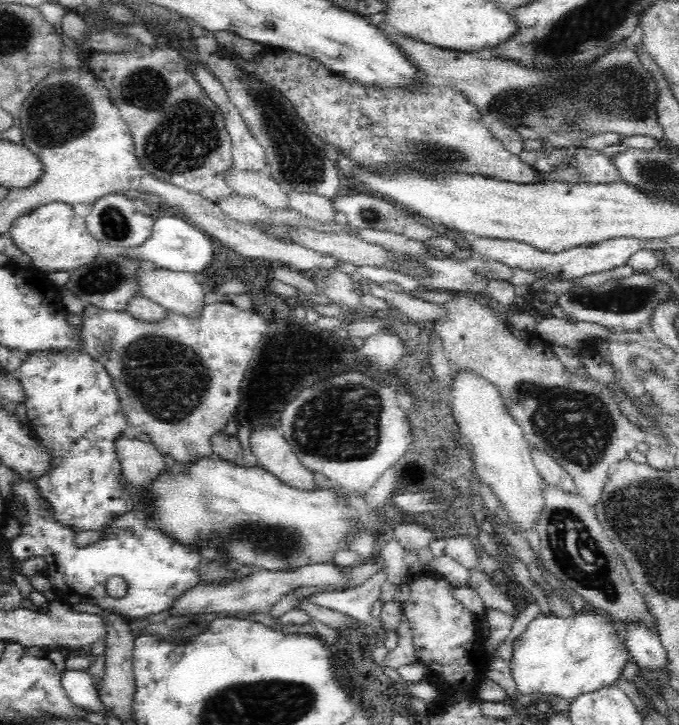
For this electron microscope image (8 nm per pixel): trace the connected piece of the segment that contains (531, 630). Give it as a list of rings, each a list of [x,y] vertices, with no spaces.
[[[583,608],[561,617],[558,612],[544,614],[541,611],[530,621],[523,634],[514,640],[514,657],[510,662],[510,670],[516,682],[516,688],[522,694],[531,690],[540,690],[568,700],[583,692],[614,686],[620,678],[624,677],[631,660],[629,644],[628,625],[607,613]]]

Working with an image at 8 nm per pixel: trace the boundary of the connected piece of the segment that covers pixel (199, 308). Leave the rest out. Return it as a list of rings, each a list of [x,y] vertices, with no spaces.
[[[149,268],[148,272],[143,273],[142,280],[143,296],[162,306],[168,313],[184,317],[190,322],[198,322],[204,317],[204,308],[207,306],[206,300],[204,300],[206,292],[192,274],[169,269],[152,270]]]

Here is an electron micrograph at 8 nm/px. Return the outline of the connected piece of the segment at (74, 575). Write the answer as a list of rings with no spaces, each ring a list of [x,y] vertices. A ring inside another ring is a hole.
[[[17,480],[14,484],[13,498],[23,500],[24,507],[28,511],[28,518],[25,526],[22,526],[22,533],[10,541],[10,554],[13,560],[24,562],[30,556],[44,556],[47,562],[45,575],[56,588],[57,598],[73,606],[75,604],[95,604],[96,606],[112,607],[118,609],[126,618],[146,618],[150,614],[164,613],[167,606],[170,606],[179,596],[196,586],[197,568],[203,560],[203,552],[199,546],[190,546],[190,543],[178,539],[174,533],[166,529],[149,525],[140,512],[135,508],[129,515],[118,520],[114,529],[106,530],[107,537],[92,543],[86,547],[76,548],[72,540],[73,532],[56,525],[39,506],[35,490],[26,480]],[[110,576],[122,576],[127,582],[127,592],[122,598],[113,598],[106,591],[106,580]]]

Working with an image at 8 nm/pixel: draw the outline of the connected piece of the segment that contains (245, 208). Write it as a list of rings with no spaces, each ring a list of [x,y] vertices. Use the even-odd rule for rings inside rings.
[[[237,194],[236,196],[230,196],[229,199],[220,200],[220,202],[218,202],[217,204],[218,204],[218,206],[220,206],[220,208],[222,208],[223,213],[226,216],[228,216],[228,218],[230,218],[232,220],[237,220],[240,223],[243,223],[244,221],[249,221],[250,219],[272,219],[272,221],[290,221],[290,222],[293,222],[293,224],[296,224],[296,221],[302,221],[303,224],[305,224],[305,226],[308,226],[308,228],[316,228],[316,230],[320,230],[320,232],[346,232],[346,234],[350,234],[350,230],[352,230],[352,228],[355,228],[355,227],[352,227],[352,226],[351,226],[351,229],[349,229],[348,227],[342,227],[338,223],[334,224],[334,226],[330,226],[330,228],[322,228],[322,226],[318,226],[318,224],[310,223],[309,220],[306,220],[305,218],[302,218],[301,216],[299,216],[299,213],[296,213],[295,211],[286,210],[286,212],[270,212],[270,210],[268,210],[268,208],[266,208],[266,206],[264,206],[264,204],[262,204],[262,202],[260,202],[256,197],[242,197],[242,196]]]

